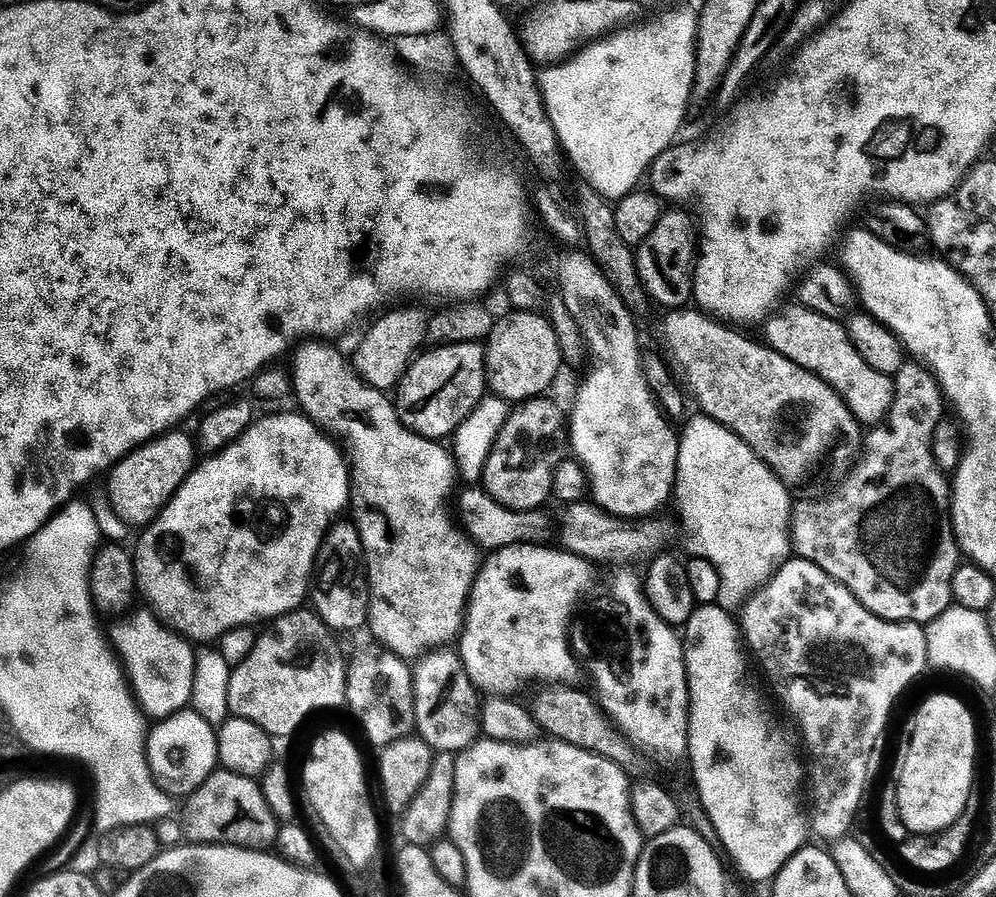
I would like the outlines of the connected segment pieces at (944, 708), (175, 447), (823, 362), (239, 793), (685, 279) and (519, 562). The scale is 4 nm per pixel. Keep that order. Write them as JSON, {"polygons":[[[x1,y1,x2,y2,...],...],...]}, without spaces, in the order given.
{"polygons":[[[932,696,916,712,916,725,900,768,898,806,909,833,929,836,946,830,966,810,976,780,976,720,956,696]],[[181,430,165,432,155,440,136,448,111,469,107,493,121,519,132,526,147,526,160,515,162,509,176,496,177,490,195,470,198,463,198,444]],[[797,306,784,308,777,316,770,317,764,332,768,335,766,343,769,348,826,381,844,399,844,405,859,423,861,420,867,426,876,426,887,417,892,405,893,377,878,374,878,370,870,370,870,366,862,362,862,354,854,350,847,327,841,321]],[[217,770,210,778,206,778,206,782,202,782,202,786,198,786,198,790,194,790,192,795,187,797,185,804,188,805,184,808,184,816,182,815,182,828,187,839,193,844,226,844,230,848,264,850,277,843,280,824,266,802,263,787,253,777]],[[667,209,650,237,636,248,636,269,643,291,648,292,666,310,687,307,695,291,695,263,698,256,698,232,691,216,682,210]],[[517,542,493,551,489,555,492,557,483,561,480,573,472,583,472,593,468,595,458,651,468,677,480,690,508,690,504,688,518,683,523,676,532,680,548,680,544,682,560,682,576,662,570,649,570,602,576,597,578,580,582,575,581,559,579,555,556,546,539,548,536,544,524,543]]]}

